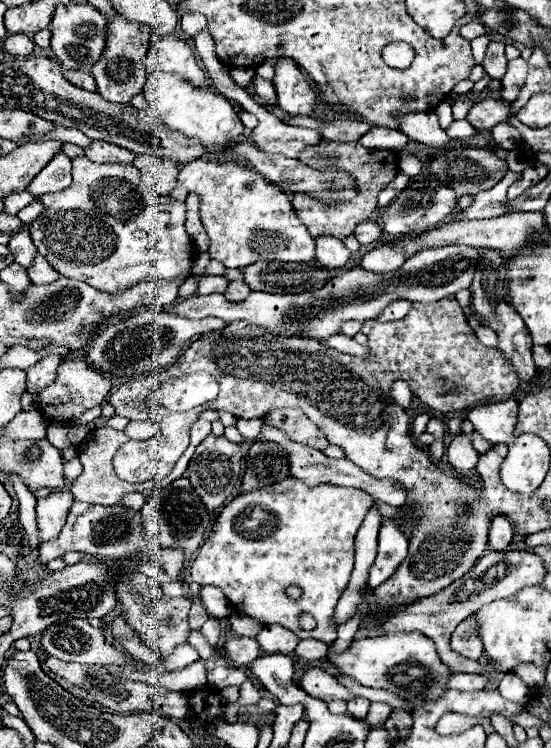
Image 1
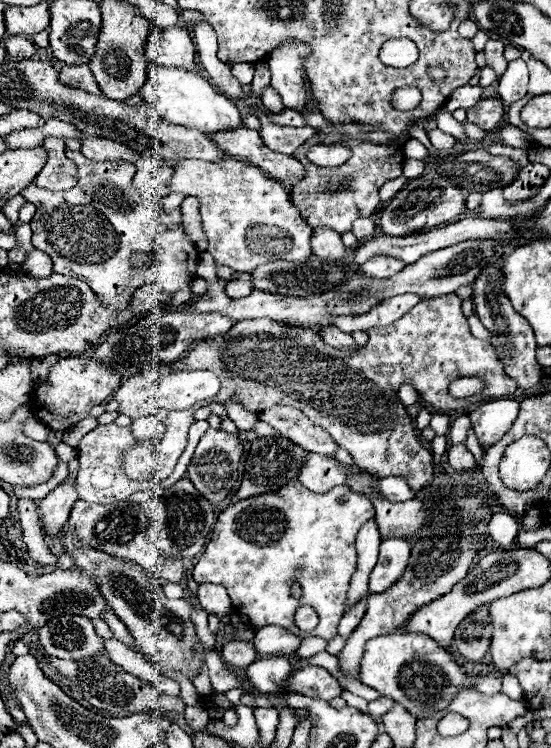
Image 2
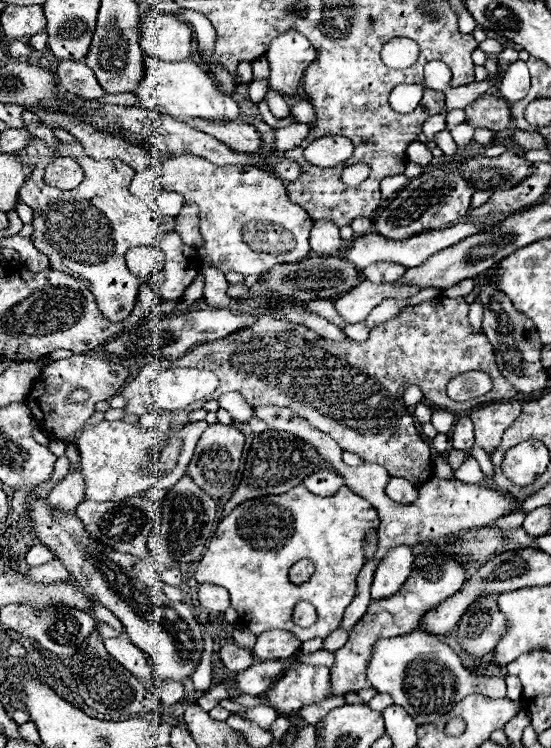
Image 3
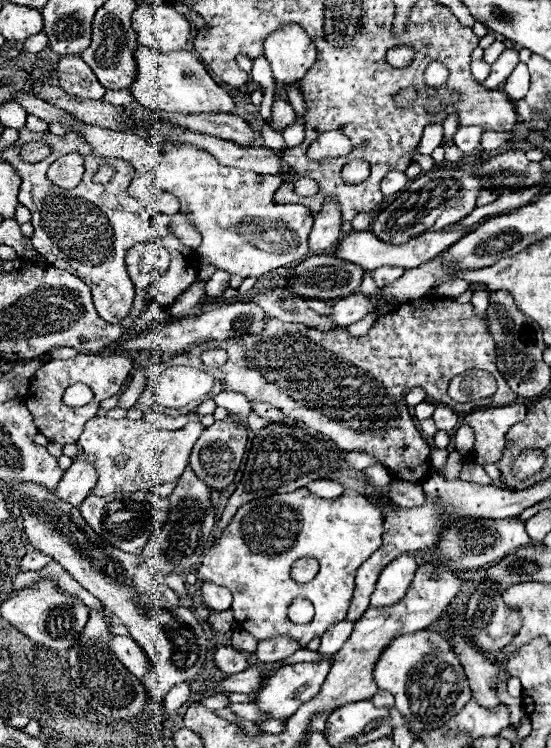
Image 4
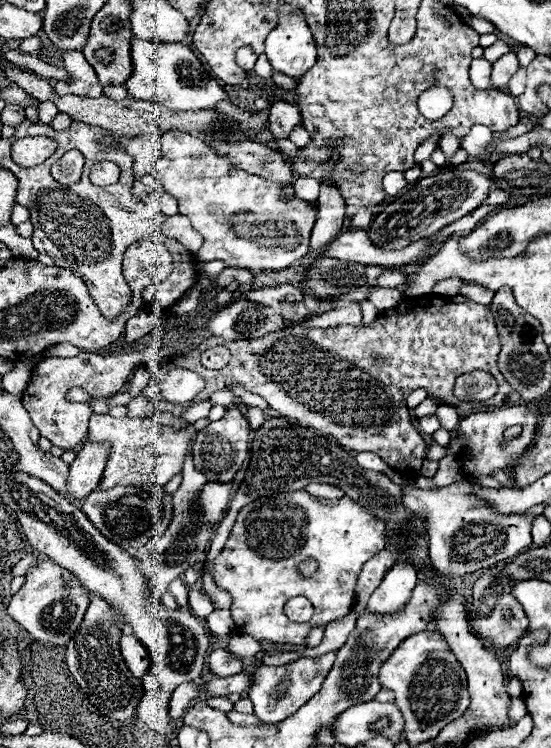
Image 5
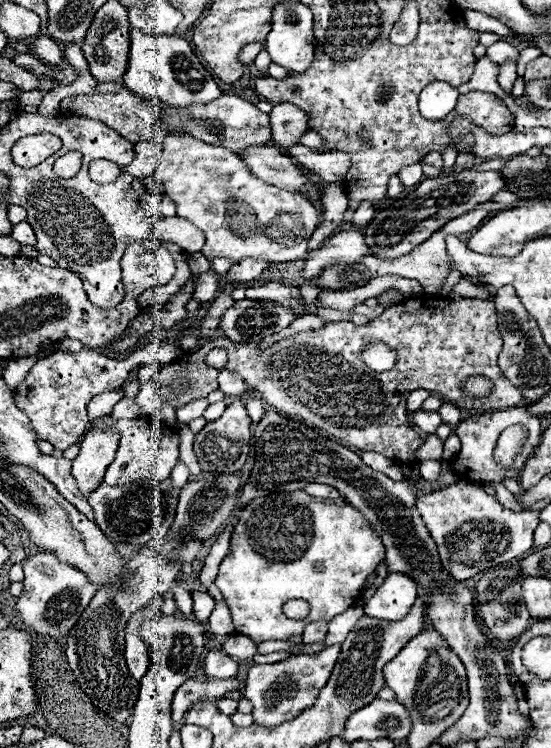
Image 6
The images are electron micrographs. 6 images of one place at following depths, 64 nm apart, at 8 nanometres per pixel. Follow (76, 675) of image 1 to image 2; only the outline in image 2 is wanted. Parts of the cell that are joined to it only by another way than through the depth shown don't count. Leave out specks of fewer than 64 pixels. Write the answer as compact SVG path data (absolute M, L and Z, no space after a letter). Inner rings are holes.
M52 658L52 662L50 662L60 674L64 674L64 676L76 676L78 674L78 666L76 666L76 662L72 662L72 660L60 660L60 658Z

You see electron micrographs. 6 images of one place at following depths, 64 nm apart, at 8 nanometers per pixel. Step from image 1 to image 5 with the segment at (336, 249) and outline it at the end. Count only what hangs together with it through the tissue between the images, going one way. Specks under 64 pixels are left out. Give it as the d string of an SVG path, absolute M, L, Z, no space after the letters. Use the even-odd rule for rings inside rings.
M330 182L320 184L318 220L316 220L312 236L310 236L312 250L322 250L338 236L344 214L346 214L346 208L344 208L344 198L340 196L340 190Z

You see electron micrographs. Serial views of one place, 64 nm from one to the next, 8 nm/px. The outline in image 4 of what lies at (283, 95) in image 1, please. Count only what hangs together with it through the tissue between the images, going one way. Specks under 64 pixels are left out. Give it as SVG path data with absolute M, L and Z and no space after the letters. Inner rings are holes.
M286 24L284 28L278 28L264 40L264 56L272 66L276 84L292 84L300 82L316 62L316 48L300 24Z

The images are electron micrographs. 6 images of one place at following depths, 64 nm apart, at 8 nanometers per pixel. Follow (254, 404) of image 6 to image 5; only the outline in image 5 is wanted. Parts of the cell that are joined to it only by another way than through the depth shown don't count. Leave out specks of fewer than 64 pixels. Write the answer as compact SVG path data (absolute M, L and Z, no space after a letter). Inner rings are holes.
M248 406L246 416L248 416L248 422L250 422L250 428L252 428L252 430L256 430L260 424L264 424L264 420L266 420L266 416L268 416L268 414L266 414L264 410L256 408L256 406Z

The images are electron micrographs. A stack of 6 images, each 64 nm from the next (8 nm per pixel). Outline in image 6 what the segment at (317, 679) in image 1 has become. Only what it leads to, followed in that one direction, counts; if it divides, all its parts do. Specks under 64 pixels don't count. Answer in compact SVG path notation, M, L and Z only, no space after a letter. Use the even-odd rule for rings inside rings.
M340 644L328 646L318 654L300 654L300 656L290 656L282 662L274 664L258 664L252 666L246 674L246 688L244 688L244 698L252 702L254 710L254 724L272 728L284 722L294 720L304 712L306 708L312 708L316 702L316 696L324 688L324 684L330 680L330 674L334 670L334 664L340 656Z

